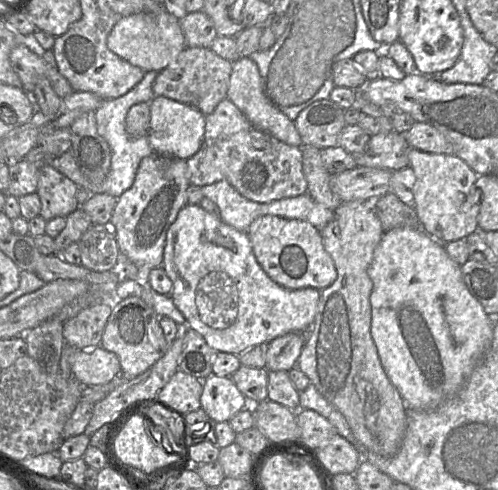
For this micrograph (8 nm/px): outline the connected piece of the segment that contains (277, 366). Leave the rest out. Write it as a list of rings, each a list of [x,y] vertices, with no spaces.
[[[290,332],[268,343],[266,369],[268,371],[289,371],[296,366],[306,341],[306,334]]]

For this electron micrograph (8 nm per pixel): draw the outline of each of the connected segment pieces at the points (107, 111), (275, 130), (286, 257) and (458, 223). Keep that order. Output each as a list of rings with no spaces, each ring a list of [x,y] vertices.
[[[146,72],[143,79],[127,93],[114,98],[102,99],[100,106],[95,113],[95,121],[97,131],[110,146],[111,149],[111,168],[108,177],[102,186],[97,186],[91,183],[78,168],[72,150],[65,152],[61,156],[47,160],[47,163],[63,173],[71,179],[78,187],[83,187],[88,190],[91,195],[94,193],[108,193],[116,198],[119,198],[126,190],[134,183],[136,173],[141,160],[153,153],[153,149],[149,144],[147,137],[133,138],[126,132],[125,122],[128,110],[135,104],[140,102],[151,102],[155,97],[153,94],[153,84],[159,72]]]
[[[242,56],[232,63],[227,98],[239,108],[256,128],[270,134],[285,144],[300,148],[302,140],[295,122],[276,108],[266,97],[257,64],[248,56]]]
[[[264,215],[250,224],[247,234],[259,265],[280,286],[290,290],[307,287],[323,290],[335,282],[337,270],[334,261],[325,250],[320,231],[312,224]]]
[[[410,148],[408,158],[409,167],[416,175],[414,209],[423,228],[446,243],[466,238],[477,231],[482,202],[482,191],[477,187],[478,175],[455,155],[434,154]]]

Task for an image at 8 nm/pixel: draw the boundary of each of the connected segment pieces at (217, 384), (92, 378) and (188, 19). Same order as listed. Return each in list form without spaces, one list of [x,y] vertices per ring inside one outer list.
[[[211,374],[203,380],[201,408],[217,422],[229,422],[249,401],[231,377]]]
[[[101,345],[89,350],[76,349],[72,373],[83,386],[107,384],[121,376],[119,357]]]
[[[203,10],[188,13],[180,21],[186,47],[210,48],[218,36],[213,21]]]

